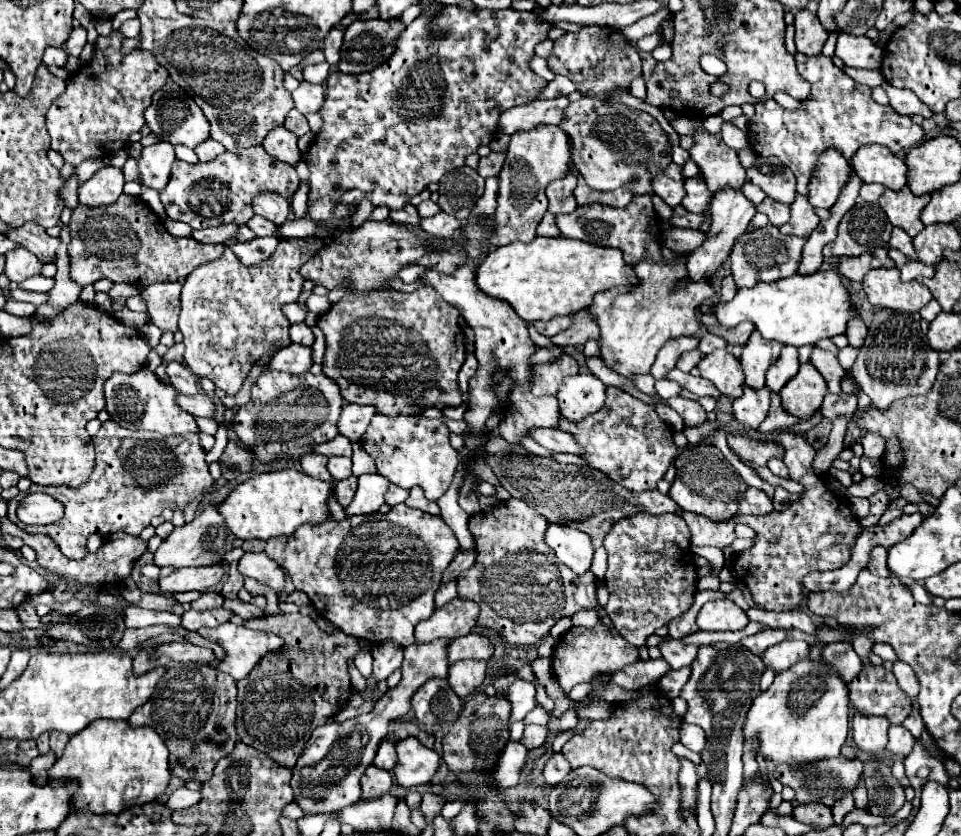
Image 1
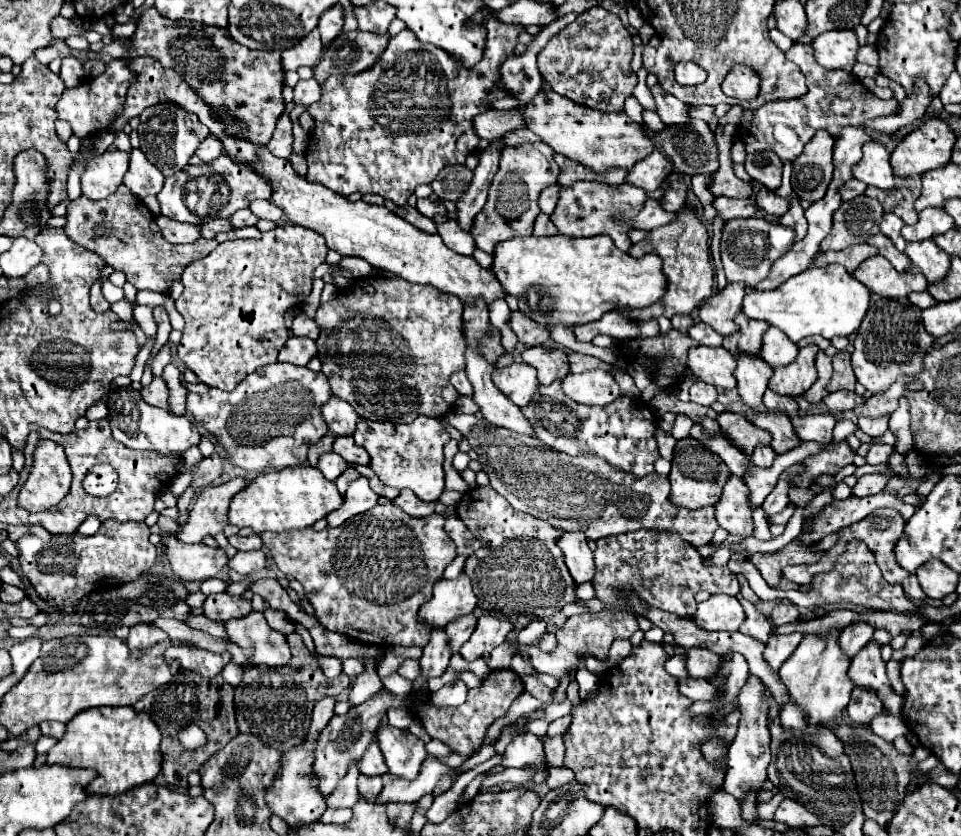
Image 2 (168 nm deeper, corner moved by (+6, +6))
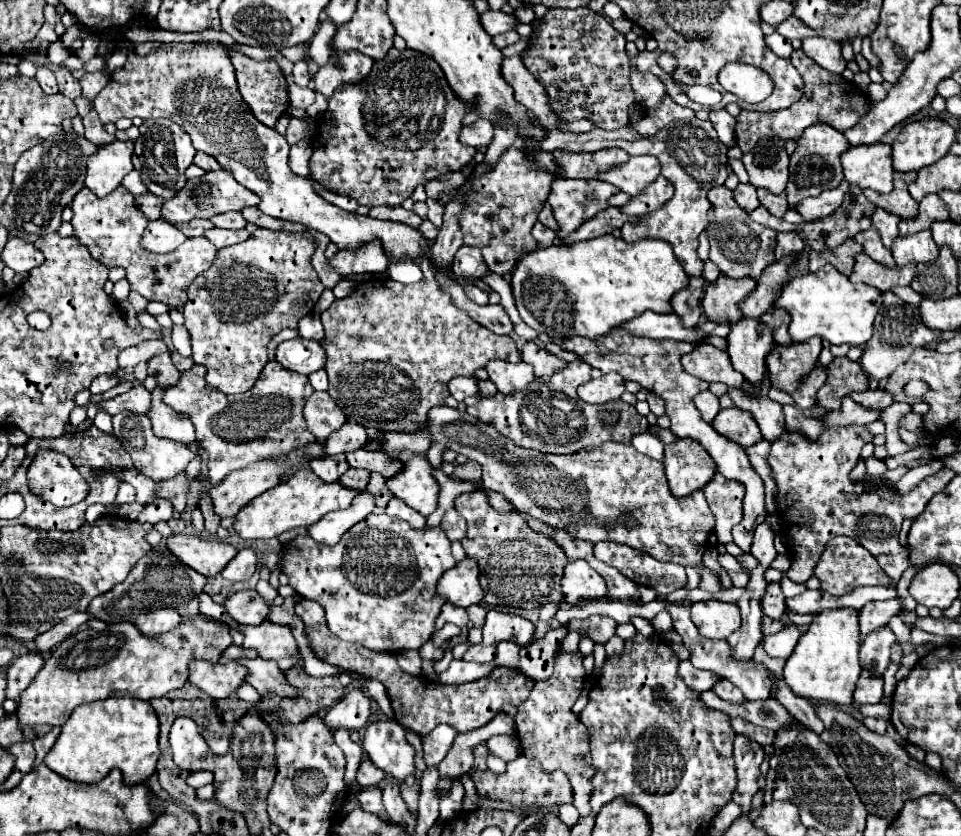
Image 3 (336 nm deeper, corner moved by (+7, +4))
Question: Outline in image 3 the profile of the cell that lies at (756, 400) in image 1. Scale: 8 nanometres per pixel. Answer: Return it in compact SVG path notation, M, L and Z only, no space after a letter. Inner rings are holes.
M738 321L730 325L728 355L732 367L744 375L744 379L760 389L766 373L766 357L774 347L772 335L760 321Z

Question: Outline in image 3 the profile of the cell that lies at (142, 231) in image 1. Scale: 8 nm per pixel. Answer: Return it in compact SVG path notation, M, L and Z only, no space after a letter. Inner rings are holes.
M122 185L104 199L94 197L94 193L84 187L80 193L76 193L70 207L74 211L74 235L82 241L84 247L88 247L90 255L108 267L124 267L132 291L140 293L148 301L162 301L170 307L184 307L186 291L192 279L206 271L216 257L216 247L206 237L190 237L186 243L167 254L150 253L142 249L140 241L148 219L134 205L134 197L128 195Z

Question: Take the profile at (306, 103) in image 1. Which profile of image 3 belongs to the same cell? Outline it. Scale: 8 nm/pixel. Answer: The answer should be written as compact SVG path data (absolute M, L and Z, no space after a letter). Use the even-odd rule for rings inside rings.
M290 85L288 93L290 93L290 105L300 109L308 109L314 103L314 95L316 95L310 87L298 87L298 85Z

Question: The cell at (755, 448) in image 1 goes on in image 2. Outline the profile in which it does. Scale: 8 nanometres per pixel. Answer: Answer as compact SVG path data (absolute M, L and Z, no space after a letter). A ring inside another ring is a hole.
M729 411L719 413L717 423L721 425L721 429L729 437L729 441L735 447L739 447L745 455L751 455L755 445L759 445L759 443L763 443L763 445L771 443L771 435L765 429L755 427L739 413L729 413Z

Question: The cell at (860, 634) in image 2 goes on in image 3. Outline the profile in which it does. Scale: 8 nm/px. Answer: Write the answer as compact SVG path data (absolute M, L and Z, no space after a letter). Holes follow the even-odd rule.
M892 599L892 601L874 601L874 603L864 605L858 611L858 619L860 619L860 639L864 639L874 629L884 627L888 623L888 619L892 615L898 615L898 613L900 613L898 599Z

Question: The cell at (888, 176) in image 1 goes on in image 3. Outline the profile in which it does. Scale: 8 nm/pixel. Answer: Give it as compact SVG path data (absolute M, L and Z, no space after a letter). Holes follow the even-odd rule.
M876 143L876 145L858 145L850 147L842 153L842 169L844 177L850 185L870 187L878 193L892 191L892 153L890 145Z

